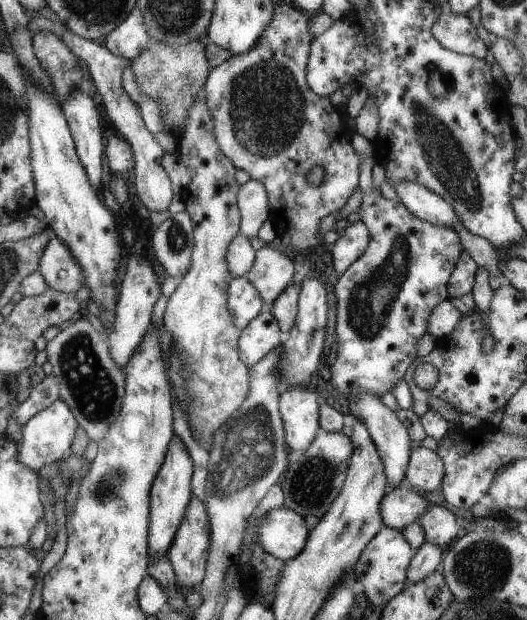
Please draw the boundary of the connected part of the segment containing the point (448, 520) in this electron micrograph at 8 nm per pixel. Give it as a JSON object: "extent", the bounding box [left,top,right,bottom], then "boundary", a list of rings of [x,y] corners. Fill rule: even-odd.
{"extent":[418,504,463,547],"boundary":[[[433,504],[427,507],[418,522],[423,527],[426,541],[437,547],[451,545],[463,524],[449,509]]]}

